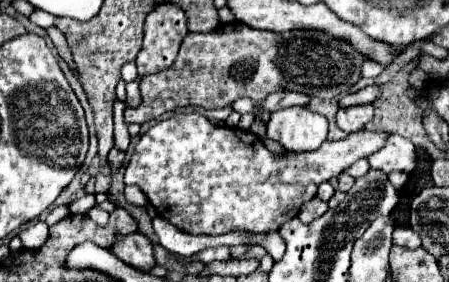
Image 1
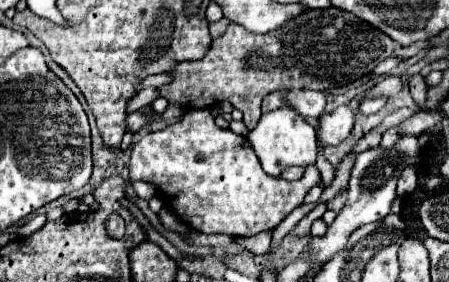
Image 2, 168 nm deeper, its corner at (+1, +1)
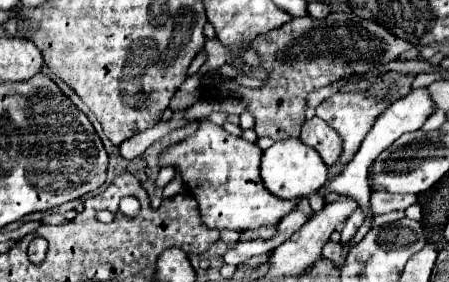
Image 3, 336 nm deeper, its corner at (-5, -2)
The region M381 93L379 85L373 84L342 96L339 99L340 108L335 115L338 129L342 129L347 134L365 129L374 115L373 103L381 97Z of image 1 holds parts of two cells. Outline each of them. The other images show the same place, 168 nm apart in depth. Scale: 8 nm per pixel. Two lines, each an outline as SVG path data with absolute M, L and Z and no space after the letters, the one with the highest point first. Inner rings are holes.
M377 84L364 87L355 93L345 94L339 99L339 107L346 108L357 105L370 105L376 102L381 97L381 88Z
M373 104L357 105L346 108L339 108L335 115L338 129L349 133L355 133L359 129L365 129L366 125L374 115Z

